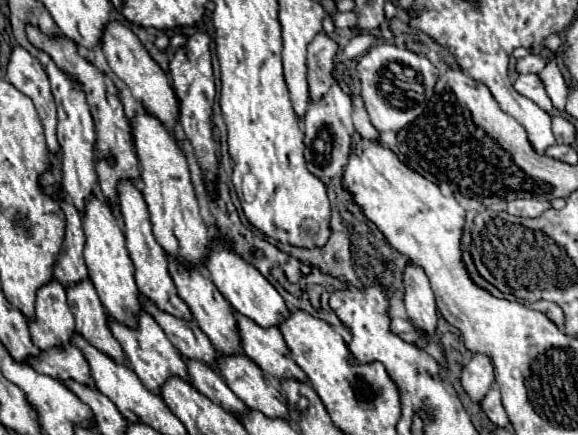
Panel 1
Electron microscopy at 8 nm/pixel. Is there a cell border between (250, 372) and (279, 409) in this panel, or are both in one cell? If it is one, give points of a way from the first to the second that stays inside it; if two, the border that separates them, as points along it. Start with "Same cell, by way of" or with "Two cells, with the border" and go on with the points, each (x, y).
Same cell, by way of (262, 391)

